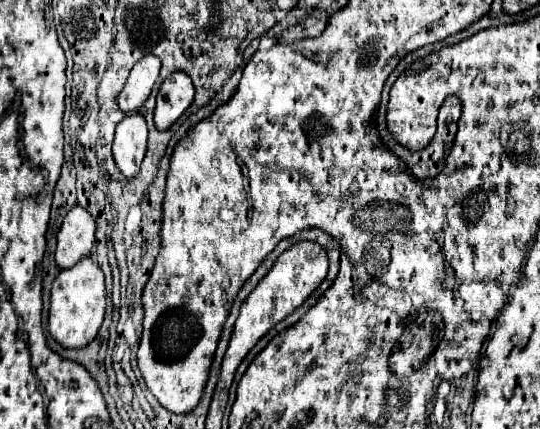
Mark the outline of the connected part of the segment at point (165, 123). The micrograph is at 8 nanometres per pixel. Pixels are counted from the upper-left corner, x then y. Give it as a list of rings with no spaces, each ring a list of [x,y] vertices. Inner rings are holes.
[[[175,71],[173,75],[169,75],[157,93],[157,105],[155,105],[155,117],[153,117],[155,127],[159,131],[169,129],[191,105],[193,95],[195,95],[195,89],[189,75],[185,75],[183,71]]]

